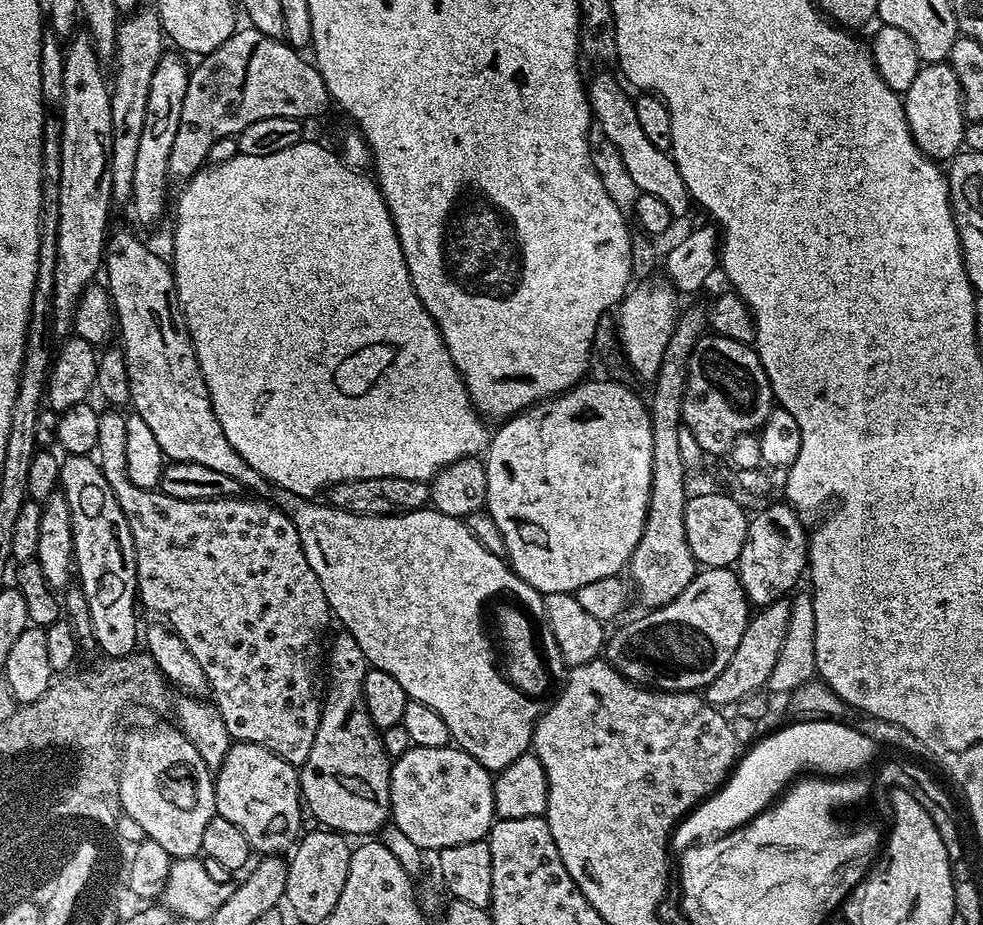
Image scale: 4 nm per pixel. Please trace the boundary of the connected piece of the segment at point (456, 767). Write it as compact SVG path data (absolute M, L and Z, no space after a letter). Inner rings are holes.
M410 747L406 754L395 757L390 764L390 820L395 828L410 838L421 850L439 853L441 848L462 846L462 842L478 842L487 837L497 819L494 806L493 773L481 766L462 749Z

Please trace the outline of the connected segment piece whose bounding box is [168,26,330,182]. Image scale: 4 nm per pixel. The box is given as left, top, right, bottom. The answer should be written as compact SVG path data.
M251 26L241 27L233 32L222 46L207 53L197 68L188 73L186 98L182 102L182 119L178 121L178 134L174 134L174 147L170 150L168 175L173 181L187 182L205 167L210 146L218 142L218 138L237 137L250 122L258 122L262 118L294 118L304 120L308 116L320 116L330 108L330 97L326 90L326 82L322 82L322 74L315 63L303 60L301 53L291 44L275 36L262 34L262 30Z

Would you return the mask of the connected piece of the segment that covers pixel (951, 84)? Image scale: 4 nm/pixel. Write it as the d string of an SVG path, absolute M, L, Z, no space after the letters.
M924 64L914 77L910 90L902 94L904 117L910 126L912 140L932 160L951 161L961 151L966 121L962 110L962 98L958 86L958 74L954 74L952 65Z

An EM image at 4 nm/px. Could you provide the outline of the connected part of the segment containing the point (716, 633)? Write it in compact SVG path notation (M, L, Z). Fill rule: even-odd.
M704 568L697 571L690 586L678 594L669 604L643 613L625 628L609 635L606 640L606 659L628 680L641 686L651 686L661 692L696 692L703 689L722 670L734 655L734 649L742 638L750 619L750 605L742 588L739 575L732 568Z

